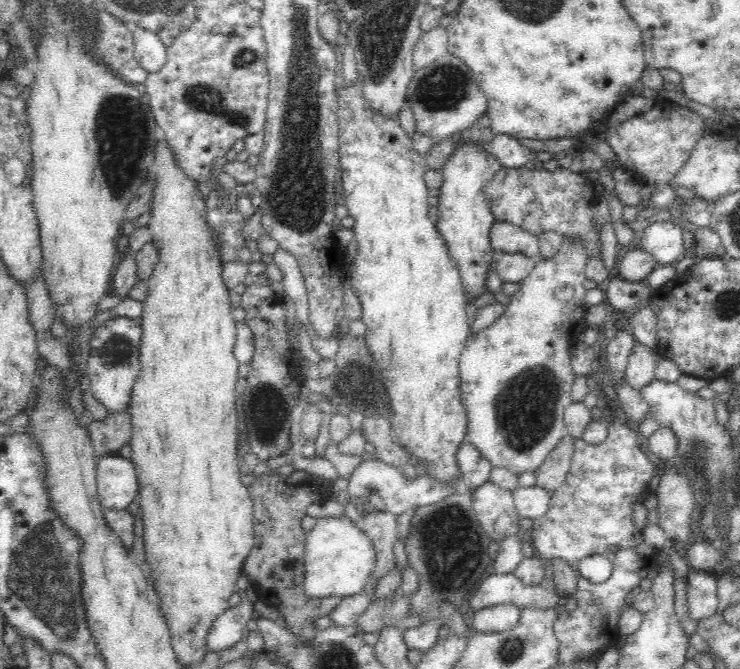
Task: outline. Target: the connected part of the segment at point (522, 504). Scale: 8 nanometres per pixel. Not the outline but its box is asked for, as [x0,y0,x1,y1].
[513,485,550,519]

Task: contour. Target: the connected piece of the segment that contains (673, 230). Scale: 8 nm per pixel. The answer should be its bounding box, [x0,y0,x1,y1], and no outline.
[636,217,684,265]

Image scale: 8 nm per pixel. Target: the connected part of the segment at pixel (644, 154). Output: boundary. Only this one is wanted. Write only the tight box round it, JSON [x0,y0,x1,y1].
[602,90,709,215]

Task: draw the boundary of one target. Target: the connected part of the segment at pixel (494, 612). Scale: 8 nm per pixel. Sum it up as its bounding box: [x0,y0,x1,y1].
[470,604,521,631]

